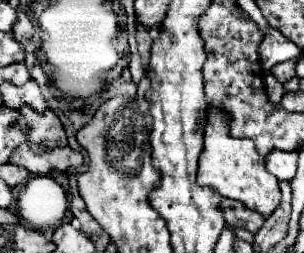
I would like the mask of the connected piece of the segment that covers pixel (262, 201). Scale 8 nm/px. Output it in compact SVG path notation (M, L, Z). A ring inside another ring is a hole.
M209 107L207 109L207 125L205 125L205 147L199 157L199 185L213 187L227 199L241 201L249 209L255 209L269 217L281 199L279 181L265 169L263 157L257 153L253 141L249 139L237 139L229 135L231 129L231 115L227 111L221 111L221 107Z

